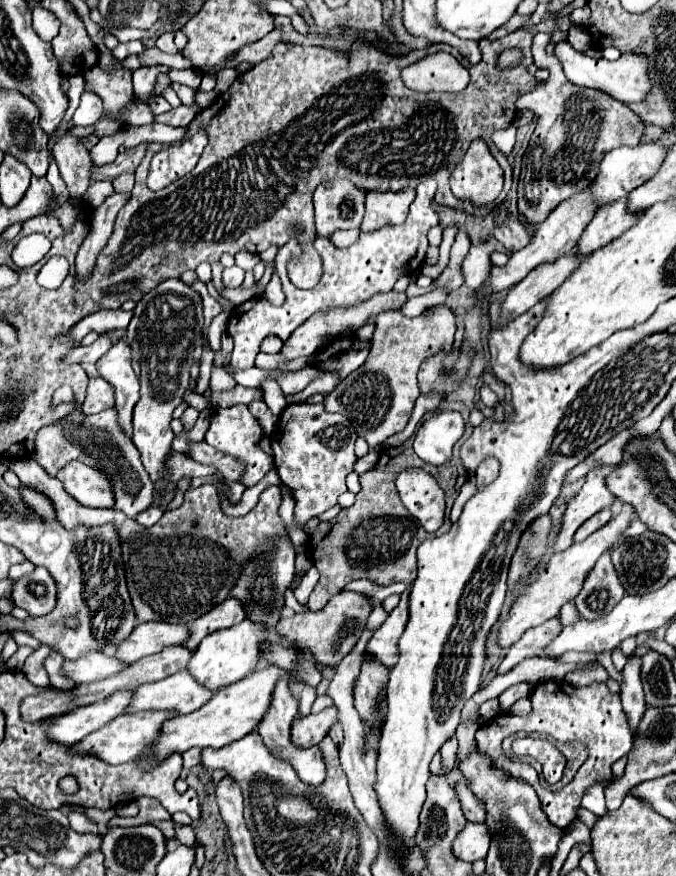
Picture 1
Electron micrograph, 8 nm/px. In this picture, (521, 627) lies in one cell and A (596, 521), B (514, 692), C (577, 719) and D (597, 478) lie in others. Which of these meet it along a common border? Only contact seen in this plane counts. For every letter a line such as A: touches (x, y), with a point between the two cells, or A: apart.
A: touches (596, 530)
B: apart
C: apart
D: touches (564, 550)

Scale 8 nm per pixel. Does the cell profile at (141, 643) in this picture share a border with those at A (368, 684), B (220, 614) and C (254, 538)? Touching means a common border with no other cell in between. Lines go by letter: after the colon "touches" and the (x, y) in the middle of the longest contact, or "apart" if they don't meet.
A: apart
B: touches (189, 635)
C: touches (163, 621)

